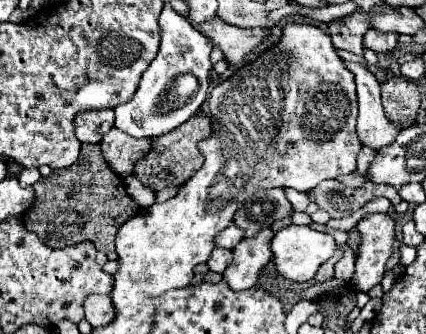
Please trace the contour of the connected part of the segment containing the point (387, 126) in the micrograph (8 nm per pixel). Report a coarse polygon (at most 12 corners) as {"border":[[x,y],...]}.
{"border":[[346,63],[358,91],[358,137],[380,151],[400,125],[388,121],[378,79]]}

